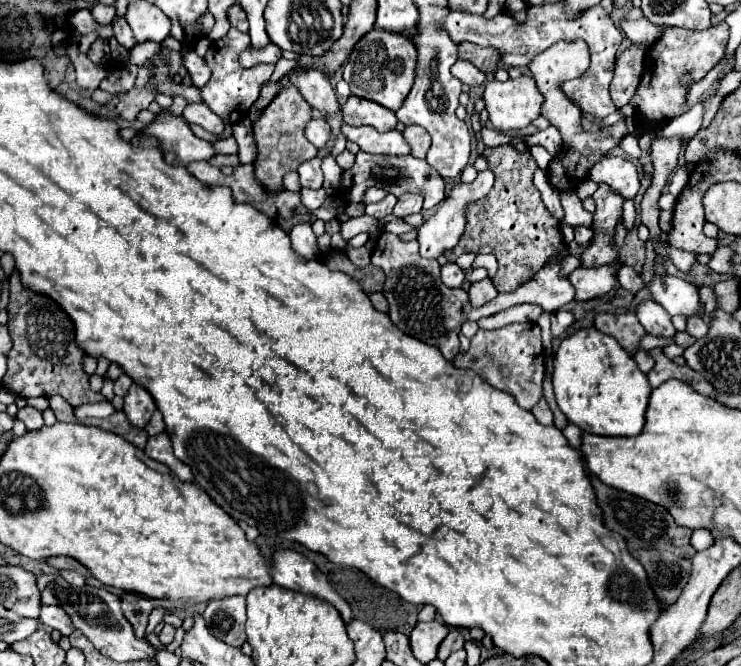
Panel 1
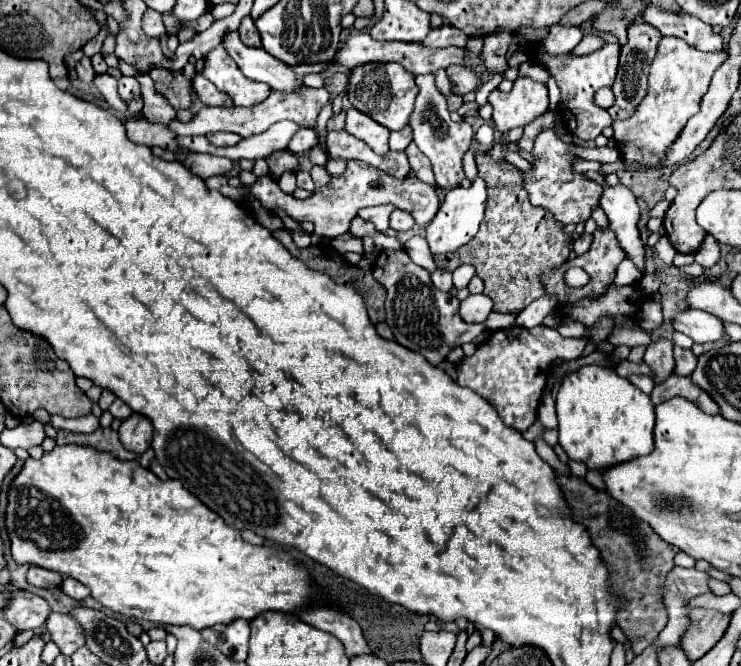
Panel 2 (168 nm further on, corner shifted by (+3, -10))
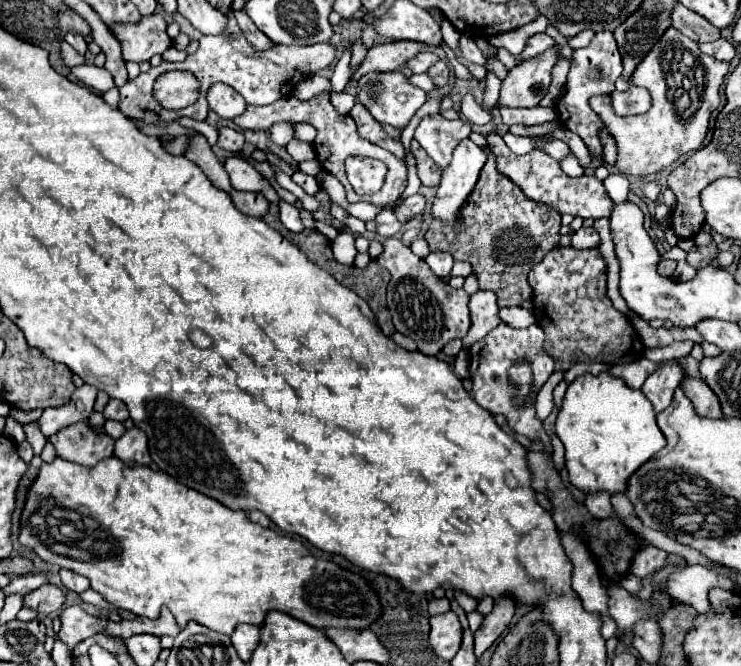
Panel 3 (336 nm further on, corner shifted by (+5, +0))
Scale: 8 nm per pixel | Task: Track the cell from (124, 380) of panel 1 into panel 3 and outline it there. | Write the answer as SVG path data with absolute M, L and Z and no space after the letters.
M111 399L111 401L107 403L103 415L105 415L105 419L113 419L113 421L121 421L121 423L125 423L125 421L129 419L127 407L125 407L121 401L115 401L115 399Z

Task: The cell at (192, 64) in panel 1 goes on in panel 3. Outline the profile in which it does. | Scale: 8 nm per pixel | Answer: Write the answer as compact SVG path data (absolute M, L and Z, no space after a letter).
M223 83L213 85L211 93L207 93L207 99L209 99L211 111L215 111L223 119L239 117L247 106L245 99L239 93L235 93L235 89Z

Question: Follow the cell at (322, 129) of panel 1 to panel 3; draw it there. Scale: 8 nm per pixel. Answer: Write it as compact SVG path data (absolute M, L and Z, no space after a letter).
M279 123L279 125L273 125L269 129L269 135L271 135L271 141L275 145L287 145L291 139L293 139L293 125L291 123Z

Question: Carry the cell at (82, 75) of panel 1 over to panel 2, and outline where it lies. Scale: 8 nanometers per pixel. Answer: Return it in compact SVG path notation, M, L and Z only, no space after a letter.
M83 57L83 59L75 65L75 71L77 71L77 79L79 79L81 83L91 83L91 81L95 79L95 71L93 71L93 67L91 67L89 57Z

